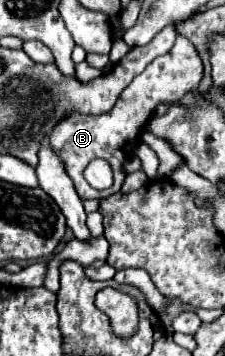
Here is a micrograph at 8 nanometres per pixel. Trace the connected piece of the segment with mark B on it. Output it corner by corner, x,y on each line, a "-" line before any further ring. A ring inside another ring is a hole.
179,35
173,49
167,55
161,55
155,61
151,61
147,65
147,69
129,83
129,87
119,95
115,107
109,113
103,113
103,115
73,113
71,117
67,117
59,125
55,125
55,129
49,135
51,149
57,157
61,157
61,161
67,169
67,175
75,181
75,191
81,195
83,201
85,199
103,199
103,197
109,197
109,195
119,192
125,180
123,165
133,155
135,147
139,145
141,133
143,133
145,125
149,123
157,105
179,101
187,91
195,89
201,79
203,79
203,61
201,61
195,45
191,45
191,41
187,41
187,37
-
97,157
109,161
109,165
115,173
113,185
103,191
93,189
83,177
83,171
89,165
89,161
93,161

